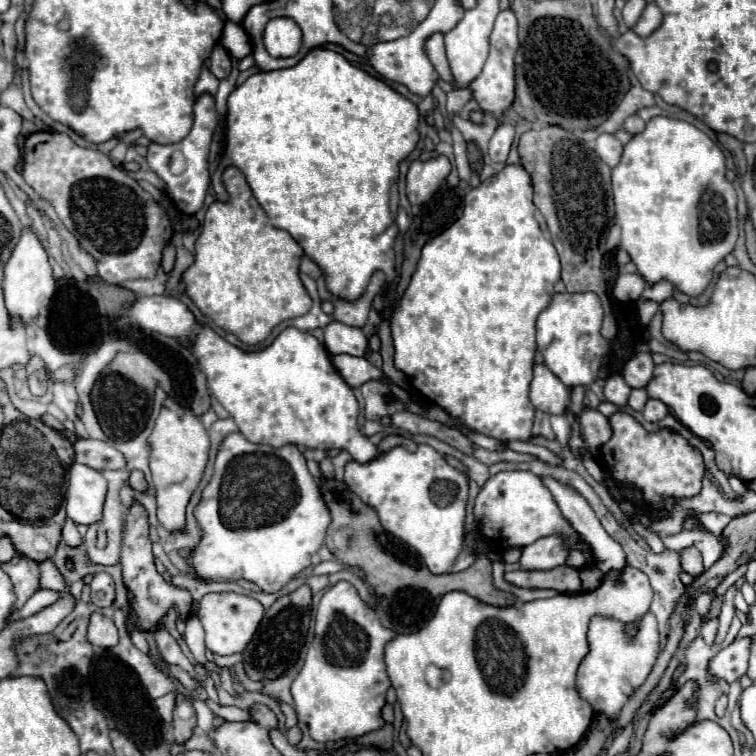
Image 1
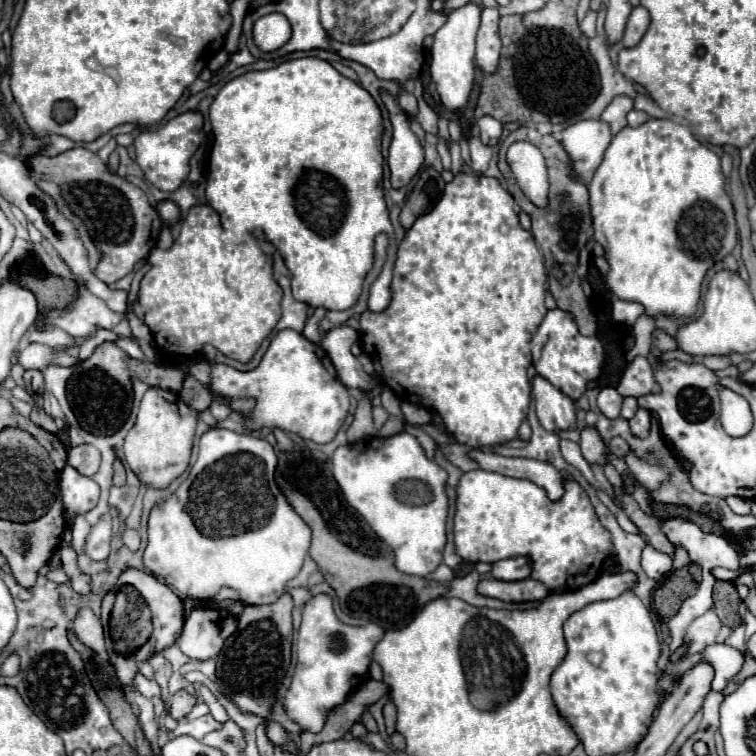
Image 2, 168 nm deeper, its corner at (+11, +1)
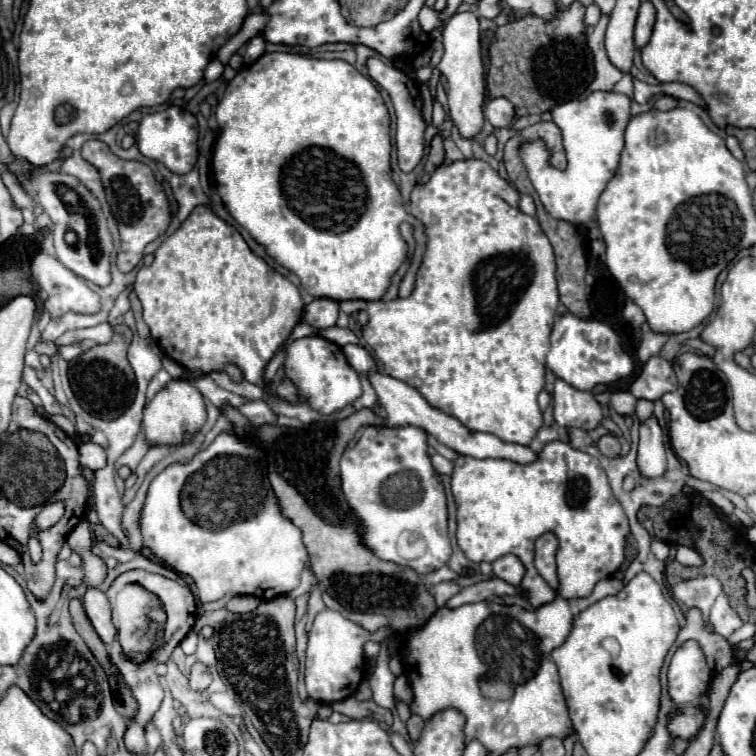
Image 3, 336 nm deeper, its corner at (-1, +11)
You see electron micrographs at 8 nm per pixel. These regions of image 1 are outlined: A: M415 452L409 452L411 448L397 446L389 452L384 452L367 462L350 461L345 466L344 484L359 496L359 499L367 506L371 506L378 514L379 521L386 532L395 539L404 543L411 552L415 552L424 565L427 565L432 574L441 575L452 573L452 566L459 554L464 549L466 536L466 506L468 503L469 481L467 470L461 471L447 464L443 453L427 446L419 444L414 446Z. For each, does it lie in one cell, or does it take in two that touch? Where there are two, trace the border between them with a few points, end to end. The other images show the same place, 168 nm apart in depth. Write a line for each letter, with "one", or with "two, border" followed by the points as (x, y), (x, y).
A: one

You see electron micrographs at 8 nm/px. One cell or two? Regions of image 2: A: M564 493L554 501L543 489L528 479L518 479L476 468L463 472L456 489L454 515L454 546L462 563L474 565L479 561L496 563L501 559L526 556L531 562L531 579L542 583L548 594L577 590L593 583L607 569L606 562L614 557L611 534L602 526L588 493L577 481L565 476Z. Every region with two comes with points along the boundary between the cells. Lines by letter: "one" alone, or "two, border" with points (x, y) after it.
A: one

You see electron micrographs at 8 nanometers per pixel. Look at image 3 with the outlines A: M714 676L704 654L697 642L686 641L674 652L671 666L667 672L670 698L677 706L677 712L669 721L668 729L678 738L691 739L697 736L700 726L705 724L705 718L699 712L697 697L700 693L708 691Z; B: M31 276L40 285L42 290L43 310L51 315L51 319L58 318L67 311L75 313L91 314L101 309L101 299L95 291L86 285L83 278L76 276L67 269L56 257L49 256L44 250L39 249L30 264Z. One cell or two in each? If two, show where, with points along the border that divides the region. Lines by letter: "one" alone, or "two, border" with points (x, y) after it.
A: one
B: one

